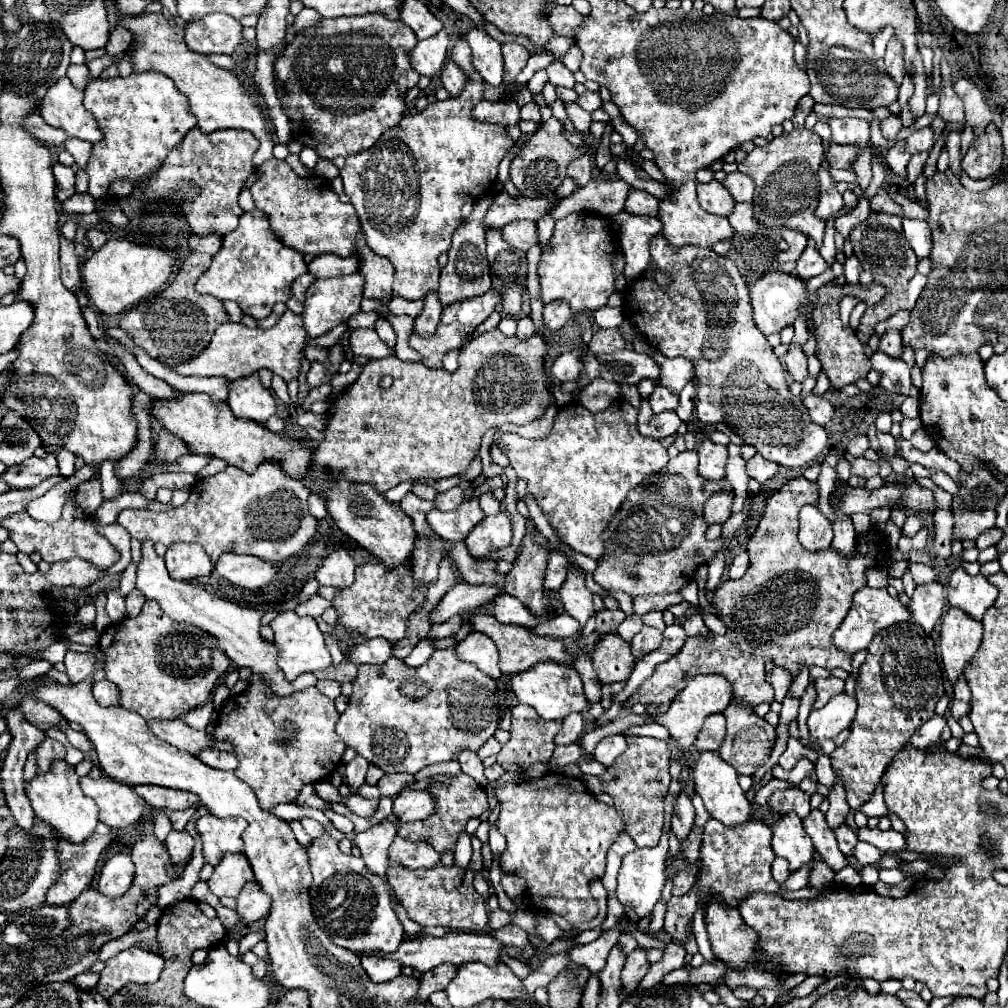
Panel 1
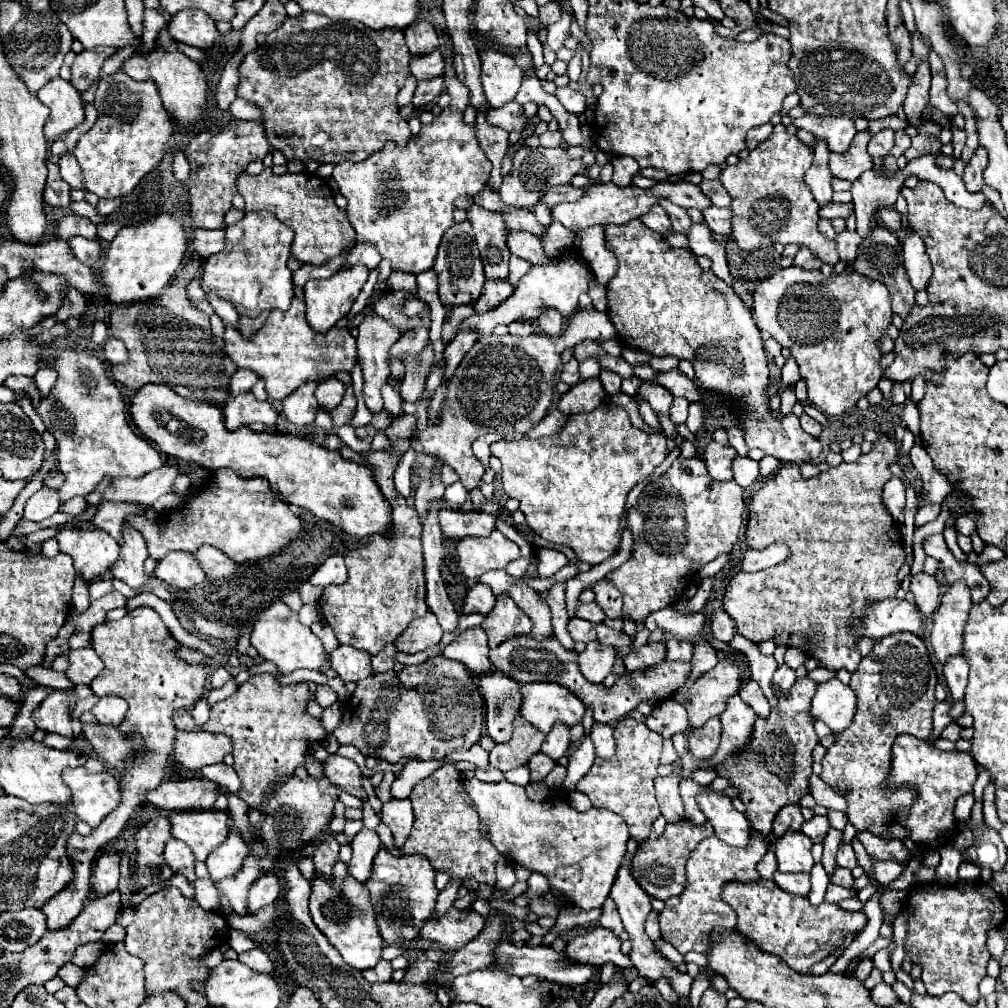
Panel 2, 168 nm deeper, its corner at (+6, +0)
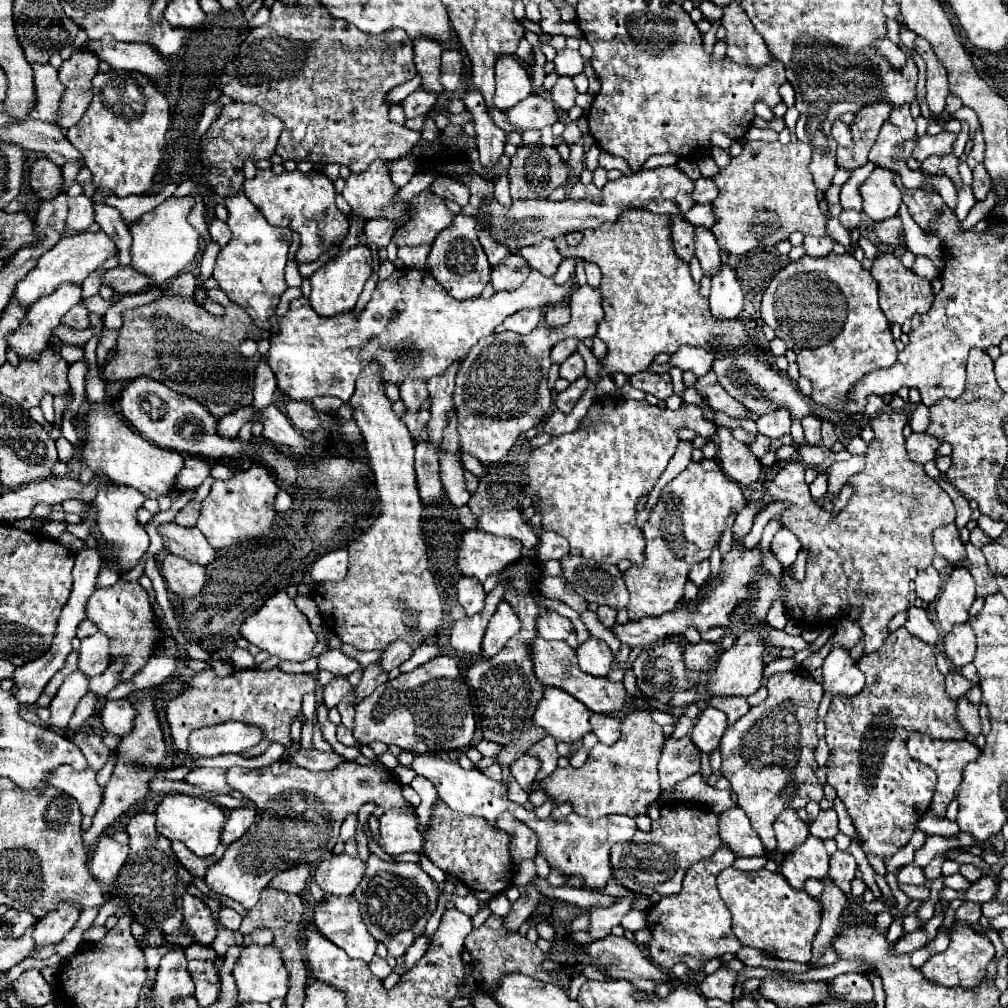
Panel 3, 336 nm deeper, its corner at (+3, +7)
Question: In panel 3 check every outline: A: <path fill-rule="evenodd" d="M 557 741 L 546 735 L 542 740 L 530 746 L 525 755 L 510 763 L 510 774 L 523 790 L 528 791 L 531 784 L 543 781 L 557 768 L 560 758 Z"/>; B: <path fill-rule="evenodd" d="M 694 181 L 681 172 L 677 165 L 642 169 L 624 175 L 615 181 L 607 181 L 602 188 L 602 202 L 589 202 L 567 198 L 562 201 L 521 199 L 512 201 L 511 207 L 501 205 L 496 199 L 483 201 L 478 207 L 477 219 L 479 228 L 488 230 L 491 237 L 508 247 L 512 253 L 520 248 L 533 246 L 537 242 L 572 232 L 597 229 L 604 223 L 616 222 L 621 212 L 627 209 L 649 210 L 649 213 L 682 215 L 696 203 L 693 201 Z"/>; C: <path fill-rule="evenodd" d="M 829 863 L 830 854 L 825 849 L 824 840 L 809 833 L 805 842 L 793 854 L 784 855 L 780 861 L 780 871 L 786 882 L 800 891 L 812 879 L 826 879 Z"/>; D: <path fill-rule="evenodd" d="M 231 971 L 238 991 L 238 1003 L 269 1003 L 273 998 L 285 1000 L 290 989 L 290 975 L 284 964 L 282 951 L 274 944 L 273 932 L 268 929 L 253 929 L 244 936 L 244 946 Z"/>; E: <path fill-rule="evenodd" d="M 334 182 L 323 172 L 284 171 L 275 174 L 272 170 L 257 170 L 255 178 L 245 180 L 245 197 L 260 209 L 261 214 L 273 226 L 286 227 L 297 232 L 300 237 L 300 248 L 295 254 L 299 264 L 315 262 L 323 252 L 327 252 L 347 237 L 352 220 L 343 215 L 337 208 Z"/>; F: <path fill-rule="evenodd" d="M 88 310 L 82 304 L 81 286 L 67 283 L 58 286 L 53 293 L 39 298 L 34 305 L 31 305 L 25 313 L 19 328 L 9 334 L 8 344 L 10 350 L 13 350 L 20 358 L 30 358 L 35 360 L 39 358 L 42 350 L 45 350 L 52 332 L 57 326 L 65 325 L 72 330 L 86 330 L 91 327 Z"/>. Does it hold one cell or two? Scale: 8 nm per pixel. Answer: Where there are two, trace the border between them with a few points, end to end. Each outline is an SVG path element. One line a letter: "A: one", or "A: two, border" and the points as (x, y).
A: two, border (525, 755), (528, 754), (535, 757), (540, 763), (534, 777), (535, 780)
B: one
C: one
D: two, border (273, 943), (259, 944), (252, 942), (244, 945)
E: one
F: two, border (81, 303), (73, 305), (60, 318), (60, 324)

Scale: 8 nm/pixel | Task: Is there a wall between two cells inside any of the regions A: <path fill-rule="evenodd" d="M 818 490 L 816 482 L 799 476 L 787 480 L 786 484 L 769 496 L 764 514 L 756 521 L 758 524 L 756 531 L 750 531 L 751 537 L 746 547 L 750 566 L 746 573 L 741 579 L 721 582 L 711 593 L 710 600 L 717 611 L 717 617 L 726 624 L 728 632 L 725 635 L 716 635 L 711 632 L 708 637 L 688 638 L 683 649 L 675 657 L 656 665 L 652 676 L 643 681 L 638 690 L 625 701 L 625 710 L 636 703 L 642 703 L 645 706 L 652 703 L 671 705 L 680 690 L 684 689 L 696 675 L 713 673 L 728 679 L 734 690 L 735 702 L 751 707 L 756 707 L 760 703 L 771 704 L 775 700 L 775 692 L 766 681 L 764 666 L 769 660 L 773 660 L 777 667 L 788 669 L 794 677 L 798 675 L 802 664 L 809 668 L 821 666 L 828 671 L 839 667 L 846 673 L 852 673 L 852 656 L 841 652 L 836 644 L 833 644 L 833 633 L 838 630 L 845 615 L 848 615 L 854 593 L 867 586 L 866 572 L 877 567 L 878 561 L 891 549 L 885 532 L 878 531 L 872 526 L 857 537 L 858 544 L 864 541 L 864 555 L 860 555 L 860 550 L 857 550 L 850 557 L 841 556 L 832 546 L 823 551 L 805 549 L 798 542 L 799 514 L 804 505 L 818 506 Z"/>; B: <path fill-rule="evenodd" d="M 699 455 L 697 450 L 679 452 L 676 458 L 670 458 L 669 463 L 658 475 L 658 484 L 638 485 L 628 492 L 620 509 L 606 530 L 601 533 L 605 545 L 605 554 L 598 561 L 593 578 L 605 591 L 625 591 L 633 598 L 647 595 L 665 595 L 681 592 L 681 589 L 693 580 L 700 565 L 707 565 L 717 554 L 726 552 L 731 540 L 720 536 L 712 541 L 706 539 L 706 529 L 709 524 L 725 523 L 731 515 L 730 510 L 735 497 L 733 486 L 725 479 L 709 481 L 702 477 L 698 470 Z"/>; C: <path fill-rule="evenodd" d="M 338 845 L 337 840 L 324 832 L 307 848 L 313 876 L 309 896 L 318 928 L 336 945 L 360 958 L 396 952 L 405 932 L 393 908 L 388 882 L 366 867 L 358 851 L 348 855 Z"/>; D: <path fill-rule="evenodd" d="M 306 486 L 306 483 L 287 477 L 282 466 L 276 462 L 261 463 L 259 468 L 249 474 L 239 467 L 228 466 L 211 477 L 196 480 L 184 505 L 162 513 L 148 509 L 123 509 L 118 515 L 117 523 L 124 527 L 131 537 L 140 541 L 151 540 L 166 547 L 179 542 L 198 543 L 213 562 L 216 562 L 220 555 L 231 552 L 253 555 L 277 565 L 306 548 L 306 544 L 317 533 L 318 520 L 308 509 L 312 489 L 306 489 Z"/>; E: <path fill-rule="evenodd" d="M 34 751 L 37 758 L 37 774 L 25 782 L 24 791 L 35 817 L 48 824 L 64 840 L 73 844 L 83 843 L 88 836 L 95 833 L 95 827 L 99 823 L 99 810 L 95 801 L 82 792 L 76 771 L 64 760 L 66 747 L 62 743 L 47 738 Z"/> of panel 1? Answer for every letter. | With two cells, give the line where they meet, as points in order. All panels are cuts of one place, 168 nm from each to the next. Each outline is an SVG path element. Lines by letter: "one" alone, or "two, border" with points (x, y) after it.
A: one
B: two, border (732, 492), (719, 490), (704, 503), (703, 516), (708, 524)
C: one
D: one
E: two, border (63, 758), (57, 758), (45, 772), (37, 774)

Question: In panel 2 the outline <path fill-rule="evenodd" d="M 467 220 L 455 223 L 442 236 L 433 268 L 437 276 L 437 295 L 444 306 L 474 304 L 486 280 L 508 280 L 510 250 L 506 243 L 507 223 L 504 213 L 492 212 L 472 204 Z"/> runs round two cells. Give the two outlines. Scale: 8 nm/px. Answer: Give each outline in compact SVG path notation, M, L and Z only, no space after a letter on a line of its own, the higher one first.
M477 204L470 205L467 213L487 280L508 280L511 254L506 243L504 213L486 210Z
M469 220L455 223L445 231L433 268L437 276L437 295L444 306L454 308L456 305L474 304L480 297L487 278Z

